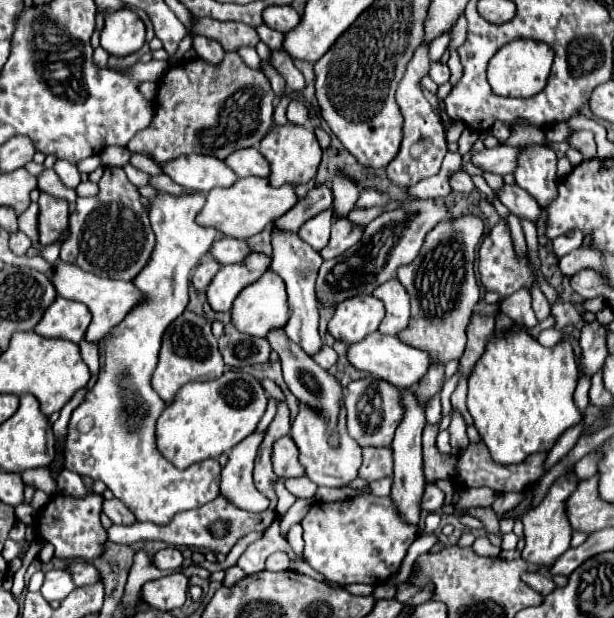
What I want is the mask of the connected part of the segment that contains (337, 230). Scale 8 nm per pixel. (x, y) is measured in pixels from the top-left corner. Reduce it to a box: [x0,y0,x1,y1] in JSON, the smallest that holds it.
[319,219,363,261]

